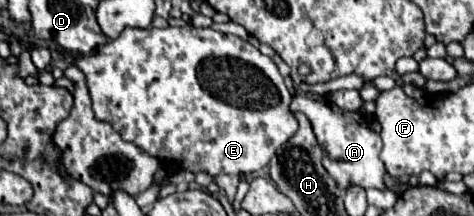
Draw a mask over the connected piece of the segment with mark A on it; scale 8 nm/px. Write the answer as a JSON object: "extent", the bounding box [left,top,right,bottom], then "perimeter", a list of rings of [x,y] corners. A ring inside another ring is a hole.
{"extent":[290,94,386,190],"perimeter":[[[302,94],[292,98],[290,110],[302,112],[310,120],[314,134],[318,138],[318,144],[326,156],[326,160],[322,164],[330,172],[330,176],[338,182],[340,188],[348,188],[350,184],[358,184],[362,188],[386,190],[386,186],[384,186],[386,168],[380,160],[382,140],[380,140],[380,134],[376,134],[362,116],[358,116],[354,112],[340,110],[332,102],[318,102],[318,100],[312,100],[312,98],[302,96]]]}

